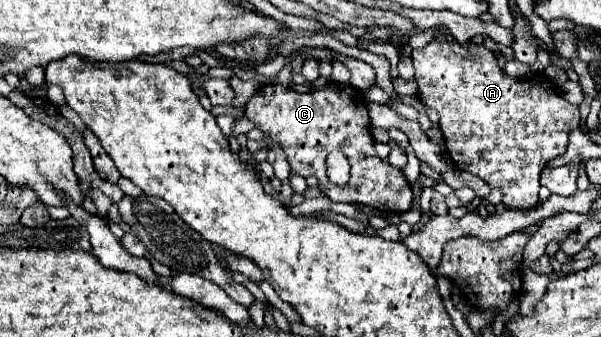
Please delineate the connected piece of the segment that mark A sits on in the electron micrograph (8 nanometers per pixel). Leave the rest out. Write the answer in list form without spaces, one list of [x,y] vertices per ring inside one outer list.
[[[439,29],[433,41],[423,49],[413,49],[411,59],[423,101],[441,117],[439,127],[453,165],[483,179],[489,187],[499,187],[505,207],[531,209],[539,199],[541,169],[567,151],[569,129],[581,125],[579,107],[567,103],[547,77],[513,79],[497,65],[495,55],[485,45],[475,45],[471,41],[461,45],[451,33],[445,33],[445,29]]]

